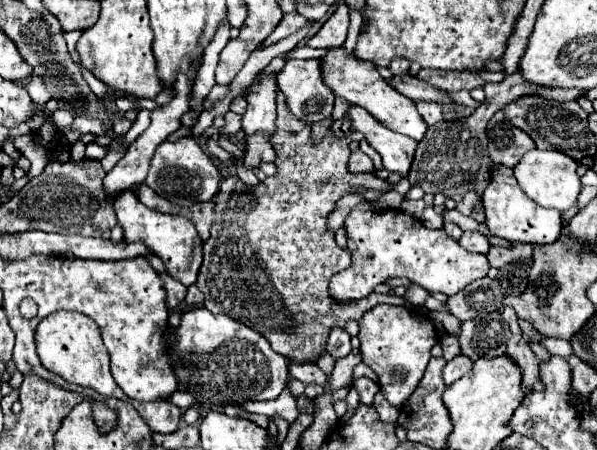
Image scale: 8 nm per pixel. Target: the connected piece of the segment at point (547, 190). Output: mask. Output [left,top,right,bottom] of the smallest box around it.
[513,149,581,211]

